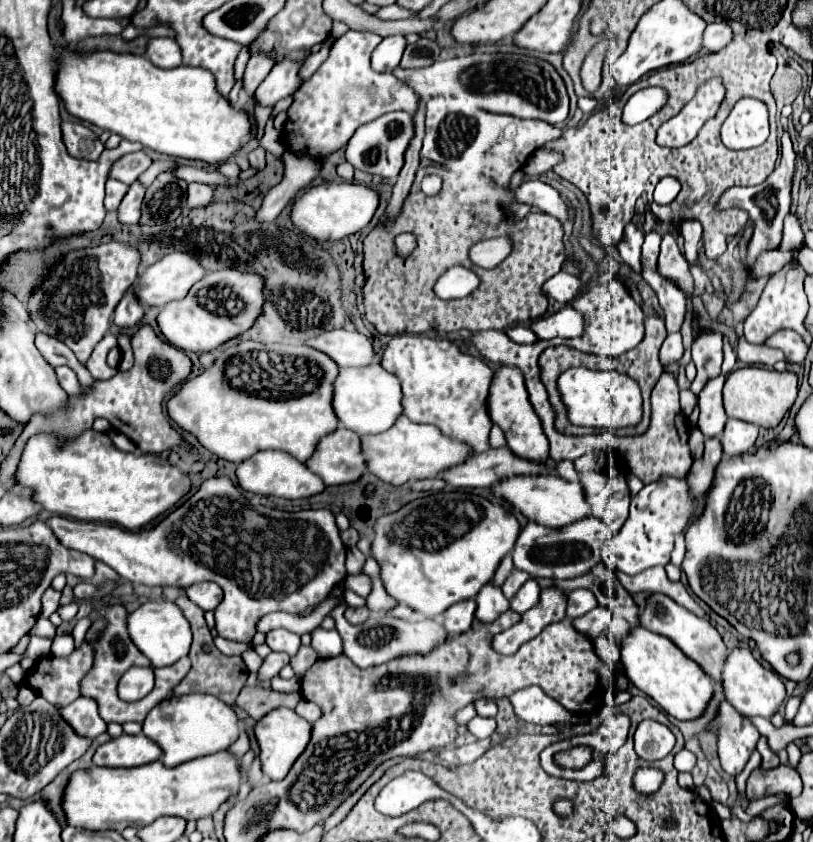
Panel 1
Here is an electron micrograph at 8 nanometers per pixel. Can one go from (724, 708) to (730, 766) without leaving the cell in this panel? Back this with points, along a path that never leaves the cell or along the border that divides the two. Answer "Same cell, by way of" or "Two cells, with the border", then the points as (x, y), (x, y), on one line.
Same cell, by way of (725, 737)

